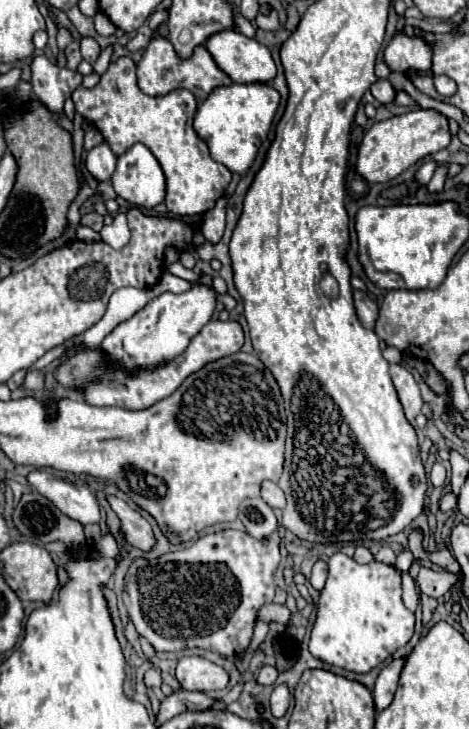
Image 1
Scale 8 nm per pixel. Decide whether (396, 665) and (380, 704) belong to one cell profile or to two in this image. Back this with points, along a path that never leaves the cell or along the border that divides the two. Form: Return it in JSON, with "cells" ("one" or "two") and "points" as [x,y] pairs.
{"cells":"one","points":[[386,685]]}

